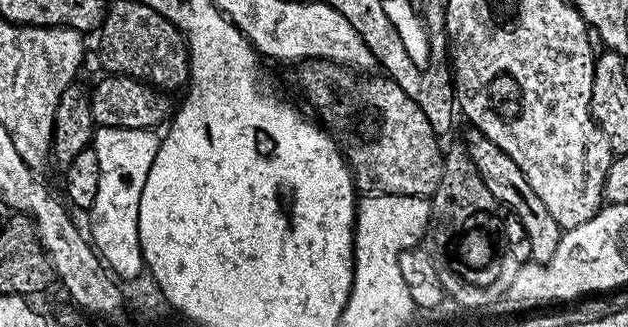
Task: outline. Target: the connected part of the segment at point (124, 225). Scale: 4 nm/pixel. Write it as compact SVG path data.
M103 126L94 133L91 148L99 156L99 192L91 211L91 242L106 267L114 269L118 279L135 278L146 269L139 244L139 196L147 184L147 172L155 164L159 138L152 129L132 130Z

